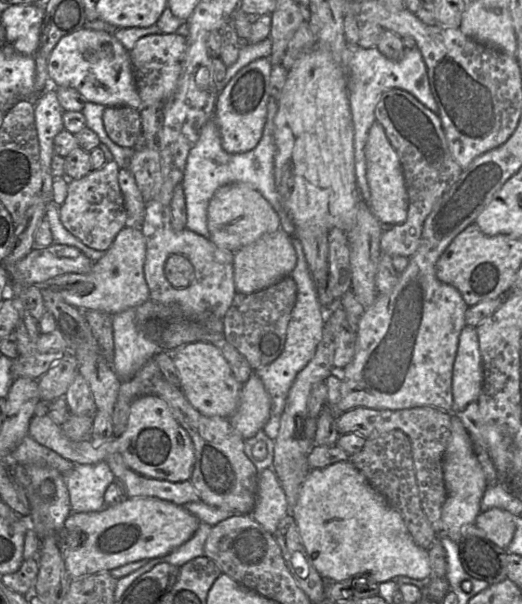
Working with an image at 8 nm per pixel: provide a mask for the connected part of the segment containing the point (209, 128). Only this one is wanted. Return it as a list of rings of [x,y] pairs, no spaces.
[[[270,96],[262,137],[253,150],[241,154],[230,154],[224,150],[220,131],[214,117],[205,124],[197,143],[189,152],[184,179],[182,181],[187,208],[187,229],[208,238],[207,209],[211,198],[219,187],[229,183],[239,182],[246,183],[260,192],[279,215],[281,220],[280,230],[284,230],[289,235],[295,236],[296,227],[283,208],[275,187],[274,157],[276,146],[274,141],[274,118],[277,110],[278,101]]]

